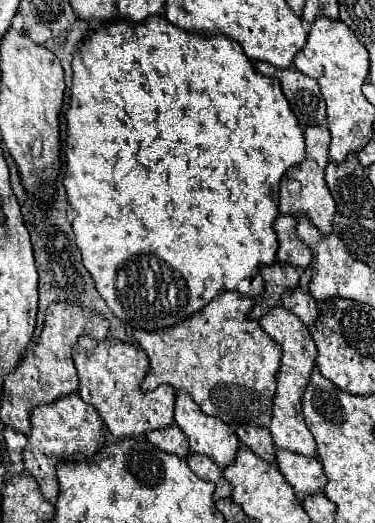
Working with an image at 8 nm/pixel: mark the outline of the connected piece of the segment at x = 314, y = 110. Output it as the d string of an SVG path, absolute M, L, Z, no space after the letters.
M257 62L255 68L263 74L263 76L275 76L281 82L283 94L287 96L293 114L297 116L301 128L307 126L319 126L327 122L327 114L325 114L325 100L323 94L319 90L319 84L315 80L311 80L309 76L301 74L297 68L275 68L271 64L265 62Z

